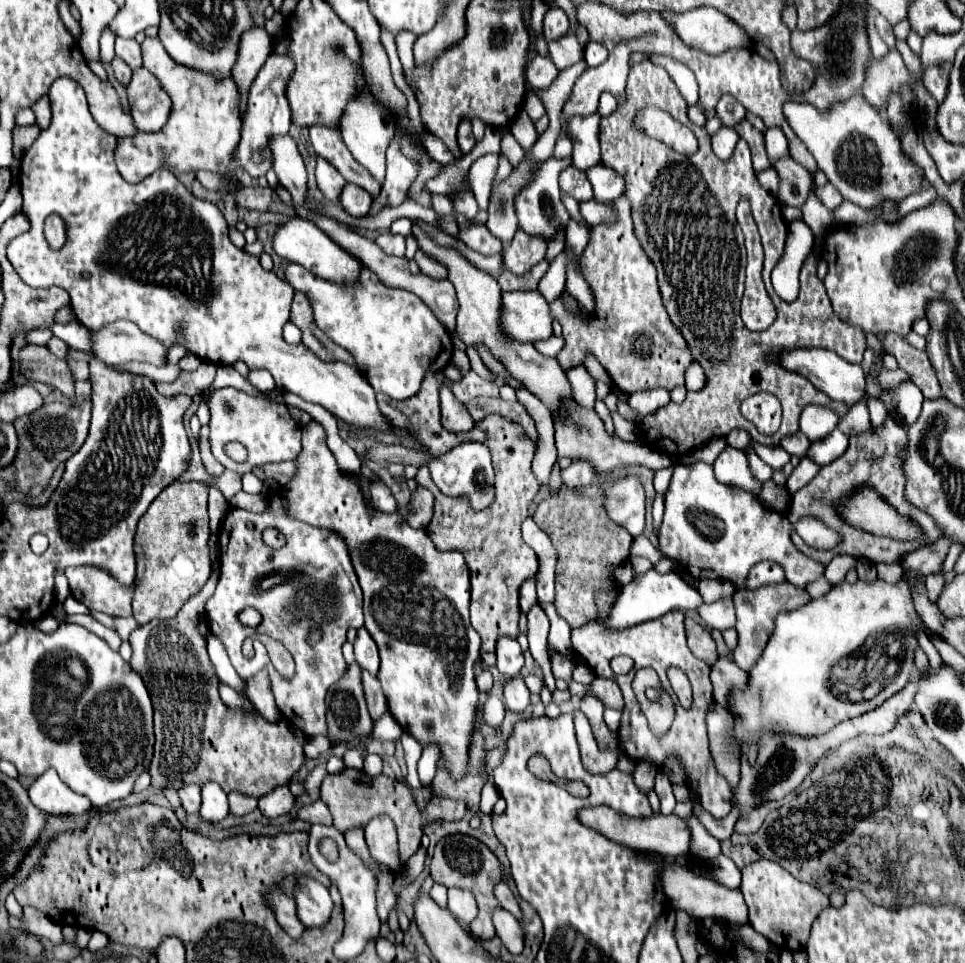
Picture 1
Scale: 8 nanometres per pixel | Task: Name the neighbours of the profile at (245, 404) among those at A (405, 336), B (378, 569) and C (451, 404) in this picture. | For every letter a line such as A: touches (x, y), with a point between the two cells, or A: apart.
A: apart
B: touches (300, 443)
C: apart

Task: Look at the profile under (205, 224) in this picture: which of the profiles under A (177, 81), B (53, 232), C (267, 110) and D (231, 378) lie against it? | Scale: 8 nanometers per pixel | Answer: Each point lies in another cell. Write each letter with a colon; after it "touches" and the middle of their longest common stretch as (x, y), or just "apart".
A: touches (144, 177)
B: touches (66, 231)
C: apart
D: touches (224, 365)

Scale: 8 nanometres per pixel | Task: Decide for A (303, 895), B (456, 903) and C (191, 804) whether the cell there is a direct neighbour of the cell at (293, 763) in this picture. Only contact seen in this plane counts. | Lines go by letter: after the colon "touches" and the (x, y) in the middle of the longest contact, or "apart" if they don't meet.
A: apart
B: apart
C: touches (189, 783)

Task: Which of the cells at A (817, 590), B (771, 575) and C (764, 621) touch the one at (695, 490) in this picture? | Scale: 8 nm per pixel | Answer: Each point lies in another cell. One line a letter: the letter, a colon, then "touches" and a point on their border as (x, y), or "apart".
A: touches (814, 581)
B: touches (762, 561)
C: touches (795, 584)

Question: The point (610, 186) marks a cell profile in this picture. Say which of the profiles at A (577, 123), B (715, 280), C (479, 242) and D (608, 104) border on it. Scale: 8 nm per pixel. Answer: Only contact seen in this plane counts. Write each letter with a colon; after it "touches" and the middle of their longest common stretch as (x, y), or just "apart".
A: touches (592, 167)
B: touches (617, 173)
C: apart
D: apart

